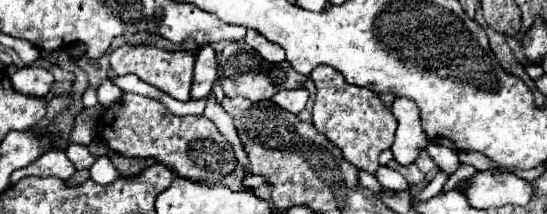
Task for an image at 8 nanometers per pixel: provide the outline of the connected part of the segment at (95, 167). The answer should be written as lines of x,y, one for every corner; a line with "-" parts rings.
107,155
97,157
89,171
91,171
91,179
95,183
99,183
99,185
109,185
115,179
119,179
119,173
115,171
115,167
113,167
113,163
111,163
111,159

